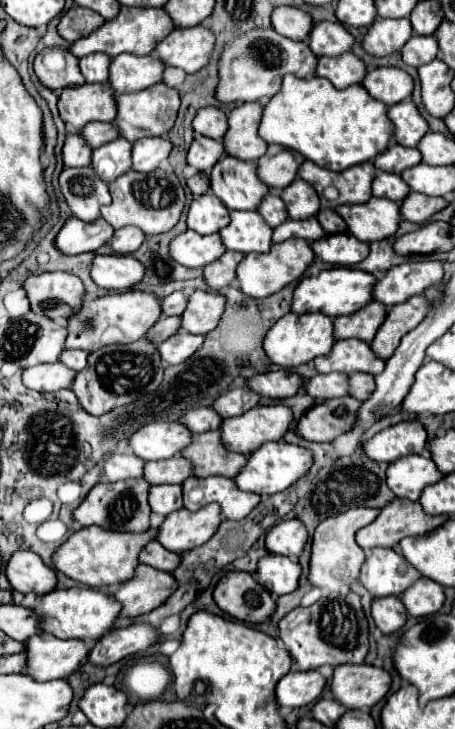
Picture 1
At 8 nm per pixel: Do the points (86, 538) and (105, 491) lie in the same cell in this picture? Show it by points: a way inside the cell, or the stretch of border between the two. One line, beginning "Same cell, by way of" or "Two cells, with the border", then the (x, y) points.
Two cells, with the border (76, 528), (96, 525), (102, 526), (102, 528), (105, 529), (115, 531), (126, 531), (129, 533), (140, 533), (149, 530)

